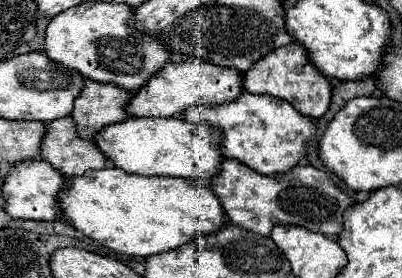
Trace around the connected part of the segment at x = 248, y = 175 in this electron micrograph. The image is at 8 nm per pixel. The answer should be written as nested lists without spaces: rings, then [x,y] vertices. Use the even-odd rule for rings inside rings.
[[[226,158],[222,162],[222,172],[210,180],[210,188],[220,198],[222,208],[226,210],[226,216],[232,224],[262,236],[268,236],[270,230],[278,224],[292,224],[330,238],[338,238],[342,232],[344,212],[354,204],[354,200],[340,190],[328,172],[310,164],[296,166],[286,174],[262,176],[238,160]]]

